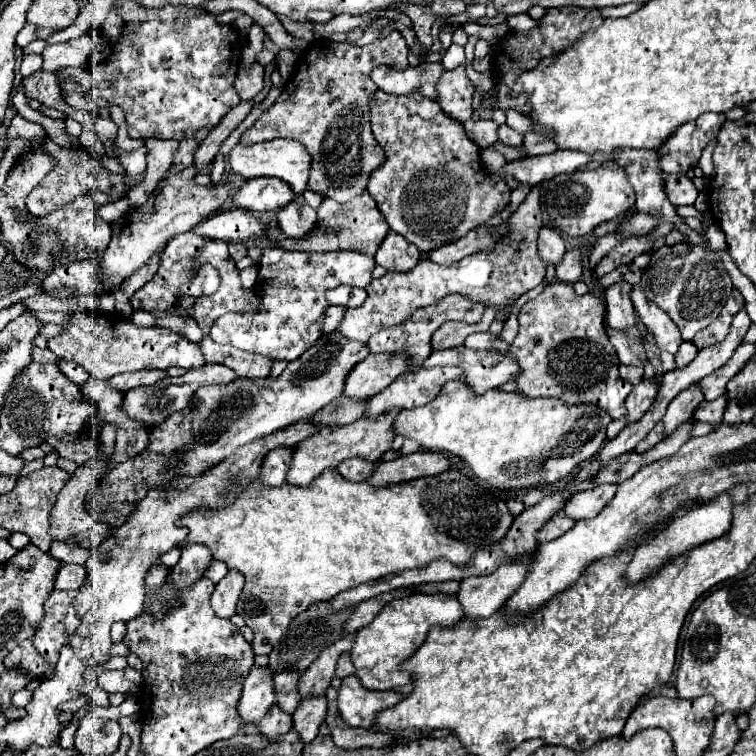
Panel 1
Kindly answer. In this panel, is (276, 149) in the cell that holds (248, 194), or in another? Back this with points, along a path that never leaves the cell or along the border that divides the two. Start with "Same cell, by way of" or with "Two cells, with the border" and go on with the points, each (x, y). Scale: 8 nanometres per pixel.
Two cells, with the border (246, 180), (260, 177), (280, 178), (281, 180), (287, 182), (289, 186), (291, 186), (293, 192), (296, 194), (296, 197)

